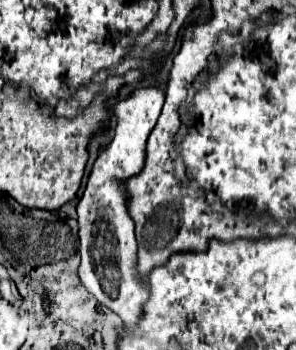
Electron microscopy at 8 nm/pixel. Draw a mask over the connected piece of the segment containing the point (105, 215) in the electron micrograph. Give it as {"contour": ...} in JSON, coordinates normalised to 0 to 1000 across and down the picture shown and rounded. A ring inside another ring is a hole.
{"contour":[[[524,240],[510,251],[463,251],[436,280],[382,297],[375,314],[389,326],[389,389],[375,394],[368,417],[334,429],[294,514],[294,537],[260,583],[274,811],[348,874],[382,886],[436,937],[456,937],[483,909],[483,874],[503,851],[503,834],[456,794],[463,686],[449,629],[429,611],[429,560],[416,560],[409,520],[456,503],[483,480],[490,406],[544,326],[551,291],[557,263],[537,240]]]}

